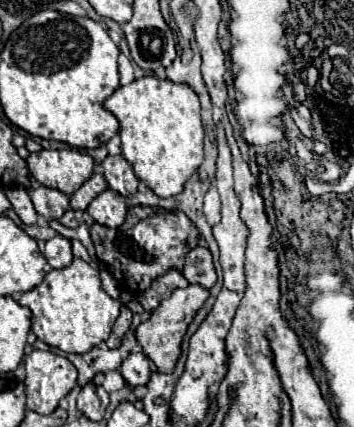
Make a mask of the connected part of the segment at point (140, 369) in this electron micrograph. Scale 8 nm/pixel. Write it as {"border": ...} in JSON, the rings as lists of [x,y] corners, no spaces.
{"border":[[[131,353],[121,365],[121,375],[123,375],[125,383],[131,387],[145,385],[149,381],[149,375],[151,375],[149,359],[143,353]]]}

